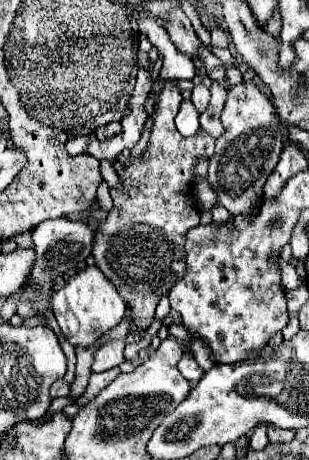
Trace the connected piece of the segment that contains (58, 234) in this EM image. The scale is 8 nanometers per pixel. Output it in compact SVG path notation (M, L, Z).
M56 218L56 220L44 220L32 230L32 240L34 240L34 252L36 252L36 262L32 266L30 278L24 284L24 288L18 290L18 302L16 302L16 314L20 318L48 318L50 310L50 298L54 294L54 280L58 276L64 276L68 270L72 270L80 260L90 256L92 252L92 242L94 242L94 232L84 224L84 222L74 222L68 218Z

